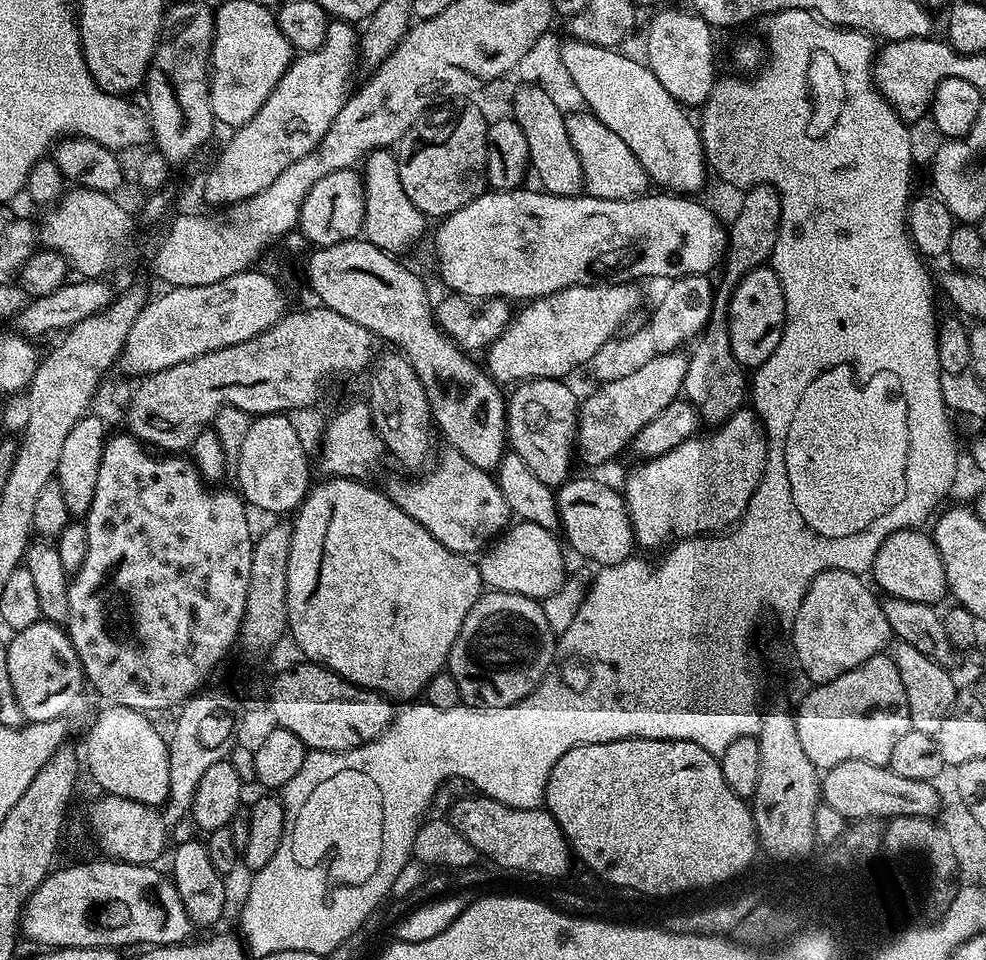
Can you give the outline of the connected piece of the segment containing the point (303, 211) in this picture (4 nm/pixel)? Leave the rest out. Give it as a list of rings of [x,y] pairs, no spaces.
[[[352,168],[334,170],[334,174],[326,174],[314,182],[314,186],[306,194],[300,207],[299,231],[303,233],[305,241],[312,246],[337,244],[347,240],[355,240],[364,230],[364,181],[359,171]]]

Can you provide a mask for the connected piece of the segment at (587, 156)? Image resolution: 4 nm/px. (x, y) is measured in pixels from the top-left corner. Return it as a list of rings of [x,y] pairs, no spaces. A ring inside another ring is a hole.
[[[590,110],[571,112],[565,117],[567,134],[571,145],[580,158],[583,168],[583,189],[592,197],[610,198],[611,200],[628,199],[641,195],[649,185],[650,179],[640,160],[626,146],[626,142],[614,133],[614,130],[602,123]]]

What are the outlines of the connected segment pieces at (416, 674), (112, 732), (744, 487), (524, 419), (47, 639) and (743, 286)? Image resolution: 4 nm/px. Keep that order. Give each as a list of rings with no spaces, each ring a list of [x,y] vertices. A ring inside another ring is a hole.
[[[328,478],[311,489],[304,497],[303,504],[295,513],[296,524],[291,525],[292,541],[289,550],[288,568],[288,625],[290,638],[305,652],[307,659],[313,664],[337,672],[344,680],[355,684],[357,688],[368,688],[372,692],[379,692],[393,701],[408,702],[427,689],[439,672],[445,671],[448,655],[462,630],[462,622],[466,622],[466,614],[476,605],[482,595],[482,581],[480,569],[472,564],[467,555],[451,552],[442,542],[438,542],[414,518],[410,518],[394,503],[392,497],[380,492],[376,488],[367,488],[364,482],[356,478]]]
[[[108,706],[105,709],[93,722],[92,729],[84,740],[82,760],[86,772],[92,775],[92,780],[101,788],[101,793],[120,795],[151,806],[163,805],[170,795],[168,745],[165,737],[160,737],[159,730],[148,721],[151,719],[143,712],[119,706]]]
[[[741,410],[713,432],[716,432],[713,436],[697,435],[682,441],[666,454],[645,459],[629,474],[622,495],[628,505],[628,517],[632,520],[632,535],[639,547],[641,544],[644,548],[663,549],[672,541],[716,534],[731,529],[743,517],[768,461],[768,437],[764,424],[755,411]]]
[[[560,378],[546,380],[525,380],[511,389],[506,400],[506,440],[511,451],[533,471],[534,478],[553,490],[559,489],[573,475],[574,445],[577,431],[578,397],[564,385]]]
[[[41,618],[11,638],[3,655],[10,670],[10,686],[25,721],[37,724],[59,716],[67,717],[72,703],[86,688],[84,670],[67,631],[61,625],[50,624]]]
[[[771,266],[754,268],[736,283],[732,301],[728,303],[728,329],[732,353],[741,368],[758,369],[770,354],[774,354],[782,338],[786,313],[784,288],[780,285],[780,276]]]

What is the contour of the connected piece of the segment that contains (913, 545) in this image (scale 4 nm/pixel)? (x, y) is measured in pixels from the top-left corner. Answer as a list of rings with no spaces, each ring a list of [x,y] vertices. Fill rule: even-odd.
[[[903,528],[891,532],[882,542],[878,554],[874,558],[870,569],[871,579],[876,579],[875,587],[888,596],[897,596],[910,602],[939,605],[943,596],[949,595],[946,582],[946,570],[942,566],[942,558],[936,549],[936,541],[924,530],[916,528]],[[873,576],[873,577],[872,577]],[[880,588],[881,589],[880,589]]]

